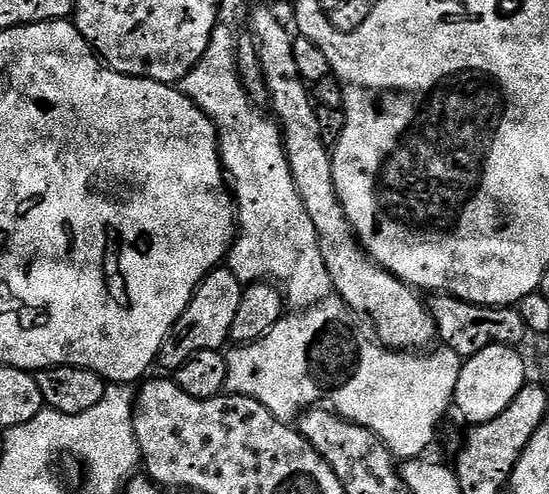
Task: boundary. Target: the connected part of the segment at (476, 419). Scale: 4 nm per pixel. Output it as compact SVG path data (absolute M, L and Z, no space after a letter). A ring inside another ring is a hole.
M491 344L484 351L464 360L454 389L453 405L463 415L466 424L484 425L491 422L512 405L513 399L528 384L527 365L519 351L512 345Z

